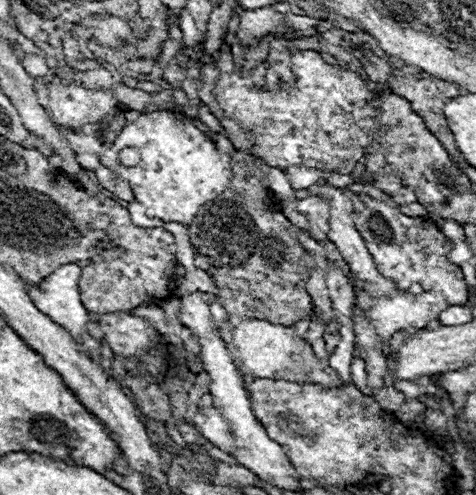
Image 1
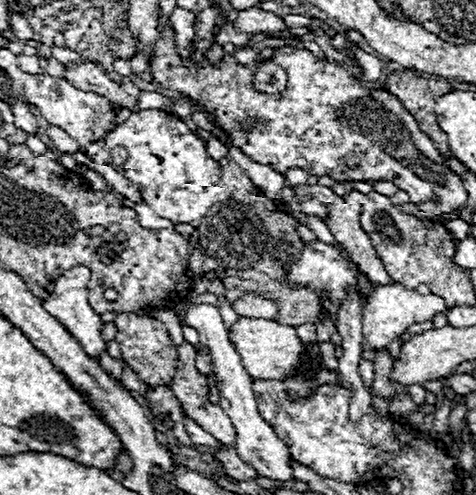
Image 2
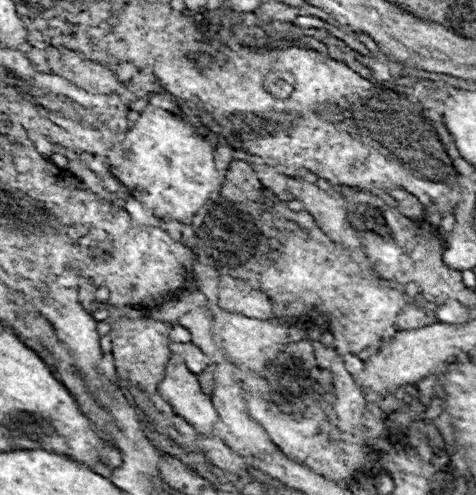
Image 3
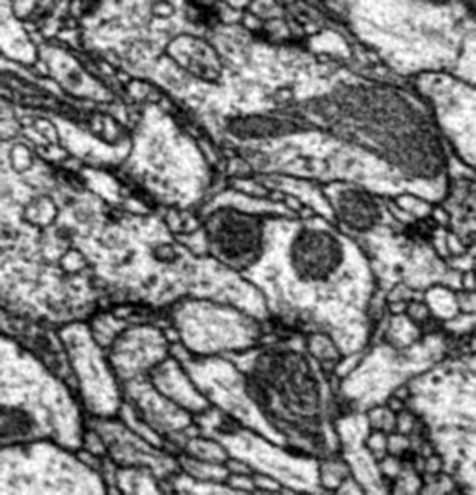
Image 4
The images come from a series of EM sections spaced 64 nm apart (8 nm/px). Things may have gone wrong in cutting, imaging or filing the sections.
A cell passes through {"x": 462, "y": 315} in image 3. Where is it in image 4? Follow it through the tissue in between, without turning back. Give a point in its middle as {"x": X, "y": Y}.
{"x": 443, "y": 304}

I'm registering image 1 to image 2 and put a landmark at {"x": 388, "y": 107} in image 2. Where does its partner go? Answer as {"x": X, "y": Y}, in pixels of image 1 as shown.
{"x": 396, "y": 108}

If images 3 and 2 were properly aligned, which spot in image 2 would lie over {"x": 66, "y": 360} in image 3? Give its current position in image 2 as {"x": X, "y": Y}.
{"x": 74, "y": 361}

